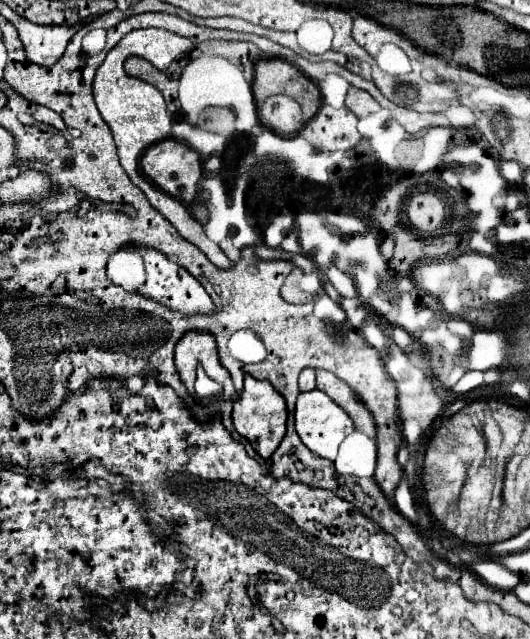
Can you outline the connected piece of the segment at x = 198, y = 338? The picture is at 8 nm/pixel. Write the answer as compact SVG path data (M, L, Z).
M188 331L176 343L176 369L180 373L182 383L194 383L198 363L204 367L206 375L218 383L224 383L224 395L234 399L236 389L232 385L230 373L220 365L216 341L212 335L204 331Z

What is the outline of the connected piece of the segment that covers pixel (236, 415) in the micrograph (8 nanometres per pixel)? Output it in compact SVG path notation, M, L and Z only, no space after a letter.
M246 375L244 377L244 389L234 403L232 421L234 421L234 429L252 443L256 453L260 457L268 459L276 451L276 447L280 445L280 441L286 433L286 403L284 403L284 397L268 381L258 381L252 375Z

